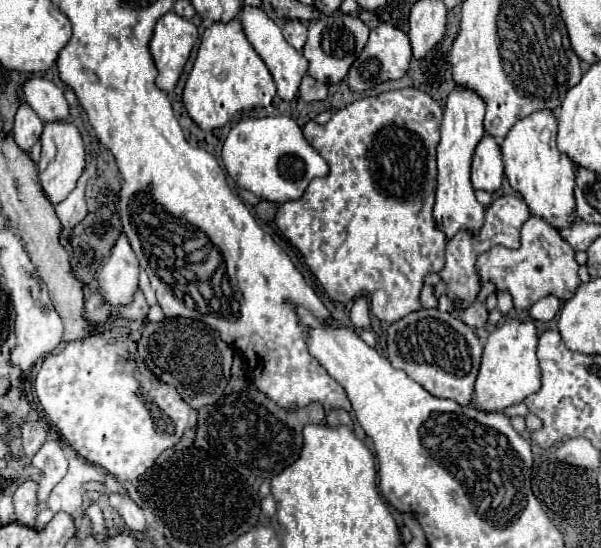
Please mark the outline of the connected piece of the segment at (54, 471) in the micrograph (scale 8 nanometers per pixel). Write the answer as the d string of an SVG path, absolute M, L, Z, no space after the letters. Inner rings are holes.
M45 441L45 445L39 449L39 453L31 459L35 467L41 469L43 479L39 481L39 501L45 503L49 499L51 489L65 477L67 473L67 457L59 445L59 441Z

